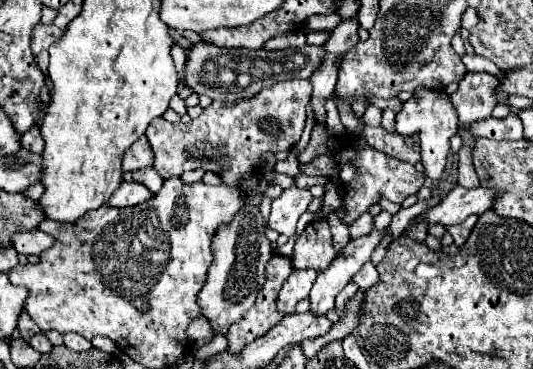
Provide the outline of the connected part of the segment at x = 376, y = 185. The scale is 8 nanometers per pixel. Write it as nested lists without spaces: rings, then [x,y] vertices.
[[[357,147],[357,157],[349,163],[355,167],[357,175],[353,177],[353,181],[343,183],[345,195],[343,195],[341,207],[337,209],[337,217],[345,225],[355,223],[363,213],[369,211],[371,205],[379,203],[381,199],[389,199],[389,201],[401,205],[409,195],[417,193],[425,181],[425,177],[413,165],[403,165],[403,161],[383,155],[381,151],[375,151],[371,147]]]

